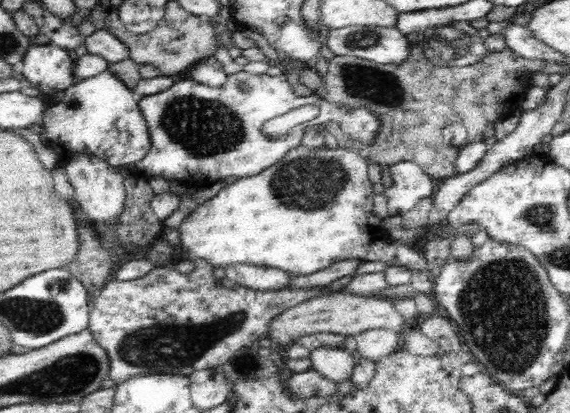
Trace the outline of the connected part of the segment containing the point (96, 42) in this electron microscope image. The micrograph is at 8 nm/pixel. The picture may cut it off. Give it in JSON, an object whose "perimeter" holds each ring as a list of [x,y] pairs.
{"perimeter":[[[107,28],[97,29],[89,36],[83,37],[87,53],[97,55],[109,63],[130,59],[128,46],[125,46]]]}

